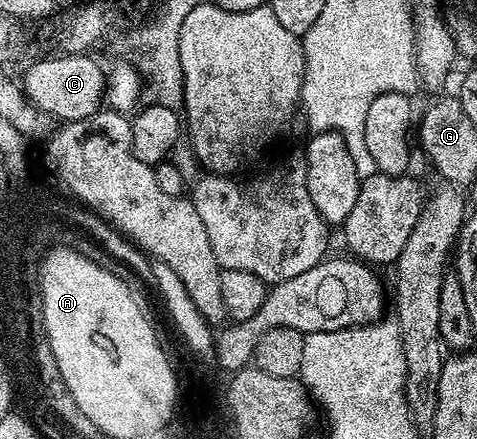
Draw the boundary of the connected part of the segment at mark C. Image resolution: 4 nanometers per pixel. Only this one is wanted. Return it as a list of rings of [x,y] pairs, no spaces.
[[[67,53],[38,61],[26,69],[20,84],[26,97],[39,109],[53,114],[59,122],[88,119],[103,108],[107,70],[93,61],[90,53]]]

